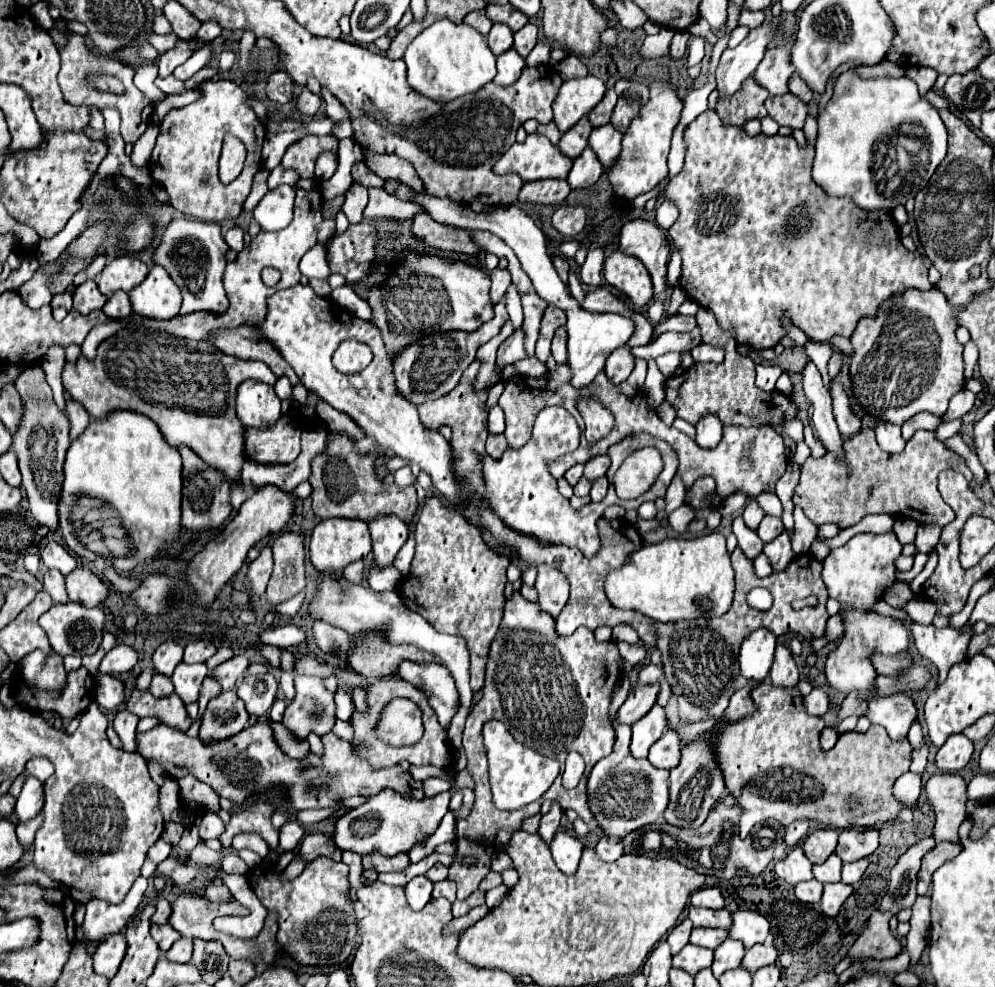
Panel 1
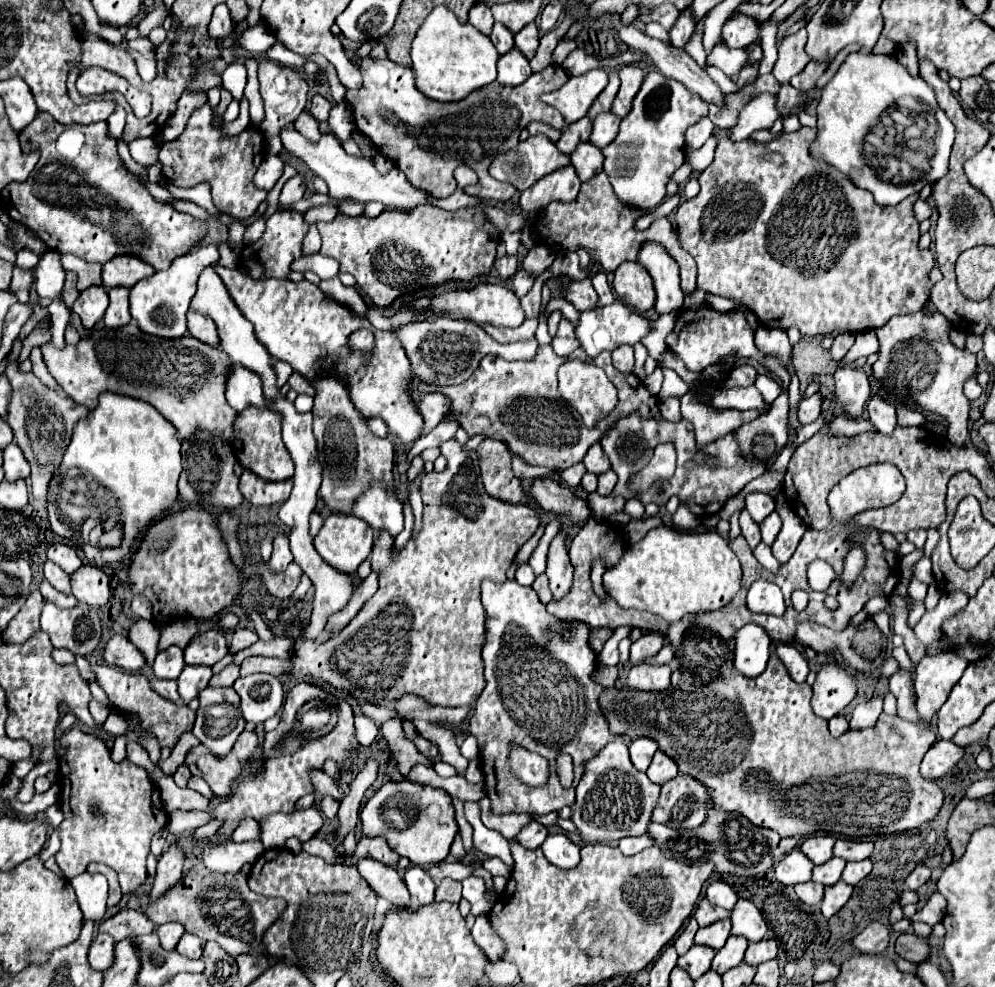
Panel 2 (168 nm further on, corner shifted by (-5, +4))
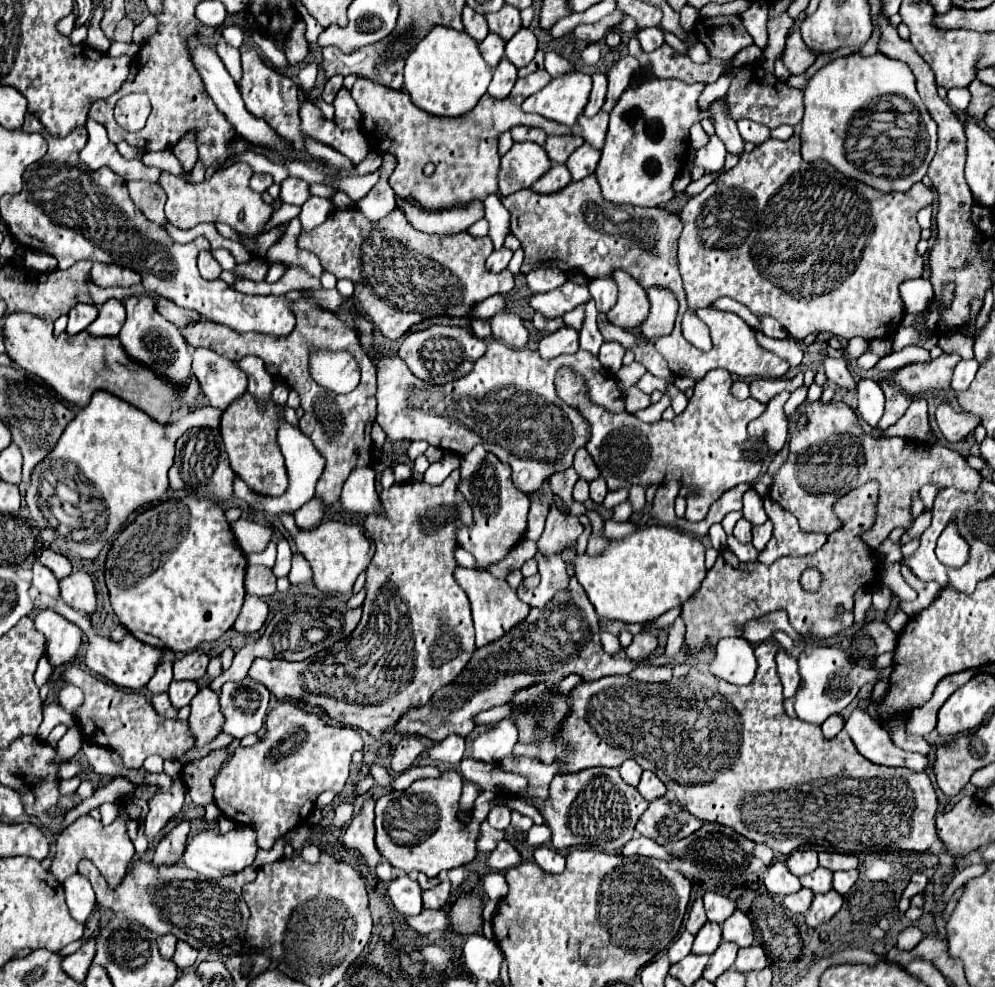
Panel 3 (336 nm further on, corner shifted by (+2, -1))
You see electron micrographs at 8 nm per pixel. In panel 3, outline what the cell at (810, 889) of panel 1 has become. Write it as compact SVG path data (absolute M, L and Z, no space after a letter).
M800 889L798 893L792 893L792 895L786 895L784 897L784 905L792 911L792 913L806 913L812 905L812 897L814 893L810 889Z

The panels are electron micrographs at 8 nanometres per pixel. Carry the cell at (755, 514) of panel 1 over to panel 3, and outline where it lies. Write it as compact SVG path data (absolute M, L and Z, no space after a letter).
M748 489L744 493L744 517L752 523L752 525L762 525L766 523L766 511L762 507L762 497L754 491L754 489Z

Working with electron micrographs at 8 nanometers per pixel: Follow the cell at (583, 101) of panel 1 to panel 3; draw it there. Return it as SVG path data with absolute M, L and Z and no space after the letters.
M568 71L552 79L544 89L528 97L522 105L526 113L538 113L556 123L574 127L582 109L588 103L588 93L592 87L590 75L580 71Z

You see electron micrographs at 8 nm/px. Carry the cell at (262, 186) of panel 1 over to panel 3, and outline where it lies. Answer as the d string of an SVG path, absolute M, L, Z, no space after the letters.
M254 173L252 179L250 179L250 187L258 193L264 193L272 183L274 183L272 175L264 175L264 173Z

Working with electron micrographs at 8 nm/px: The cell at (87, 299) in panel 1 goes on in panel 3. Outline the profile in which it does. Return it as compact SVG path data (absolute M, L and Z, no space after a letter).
M76 305L76 309L72 309L72 313L68 317L70 319L68 319L66 333L76 335L76 333L84 331L98 317L98 309L94 305Z

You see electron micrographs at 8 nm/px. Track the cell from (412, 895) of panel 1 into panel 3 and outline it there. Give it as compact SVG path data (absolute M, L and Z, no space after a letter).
M400 875L388 885L388 895L394 909L402 915L418 915L422 911L422 889L410 875Z

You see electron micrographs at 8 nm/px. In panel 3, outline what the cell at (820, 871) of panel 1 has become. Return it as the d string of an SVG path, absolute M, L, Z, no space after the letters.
M818 867L812 873L802 875L800 883L802 883L802 887L812 889L814 893L828 893L832 889L832 871Z

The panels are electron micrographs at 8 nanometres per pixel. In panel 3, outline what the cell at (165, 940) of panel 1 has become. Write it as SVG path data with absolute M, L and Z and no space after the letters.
M164 935L164 937L158 937L158 949L160 949L160 955L164 959L172 959L174 955L174 945L176 945L176 937L172 935Z

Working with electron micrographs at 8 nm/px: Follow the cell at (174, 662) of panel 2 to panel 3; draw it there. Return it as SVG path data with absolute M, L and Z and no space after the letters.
M164 661L160 669L154 673L154 677L148 681L146 689L152 695L158 695L158 693L164 693L170 683L172 683L172 661Z

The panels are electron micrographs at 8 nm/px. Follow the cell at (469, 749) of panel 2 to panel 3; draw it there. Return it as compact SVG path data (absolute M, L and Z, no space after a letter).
M450 735L444 741L436 743L428 751L428 755L436 763L452 763L452 765L460 763L464 757L464 745L466 745L464 741L466 741L466 737L462 737L462 735Z

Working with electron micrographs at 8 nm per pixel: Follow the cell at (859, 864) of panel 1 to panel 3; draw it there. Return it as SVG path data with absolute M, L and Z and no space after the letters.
M852 869L852 871L836 871L834 881L832 881L832 889L844 895L844 893L850 891L850 887L856 883L856 879L858 879L856 869Z

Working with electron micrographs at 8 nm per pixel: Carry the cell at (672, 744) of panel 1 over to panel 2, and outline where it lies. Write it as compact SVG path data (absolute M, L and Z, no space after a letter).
M657 750L657 752L655 752L655 756L653 756L653 762L651 762L649 770L647 770L647 776L649 776L653 782L663 784L663 782L667 782L667 780L675 778L675 776L677 776L677 772L679 772L679 768L677 768L675 760L673 760L673 758L669 758L665 752Z

